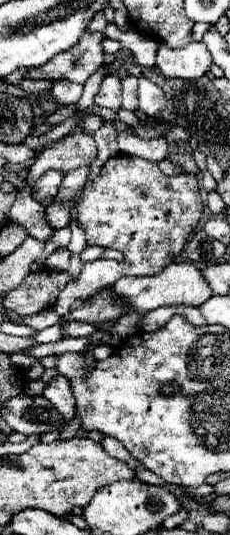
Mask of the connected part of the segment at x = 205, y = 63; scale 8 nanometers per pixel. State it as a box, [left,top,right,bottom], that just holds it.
[156,42,212,80]

